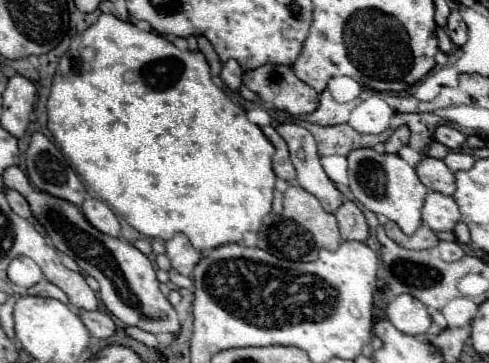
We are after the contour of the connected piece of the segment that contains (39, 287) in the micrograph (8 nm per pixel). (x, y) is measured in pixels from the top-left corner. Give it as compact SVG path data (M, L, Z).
M40 281L40 283L32 285L32 289L28 289L26 293L28 293L28 295L38 295L38 297L54 297L54 299L58 299L58 301L70 305L66 293L64 293L58 285L50 283L50 281Z

